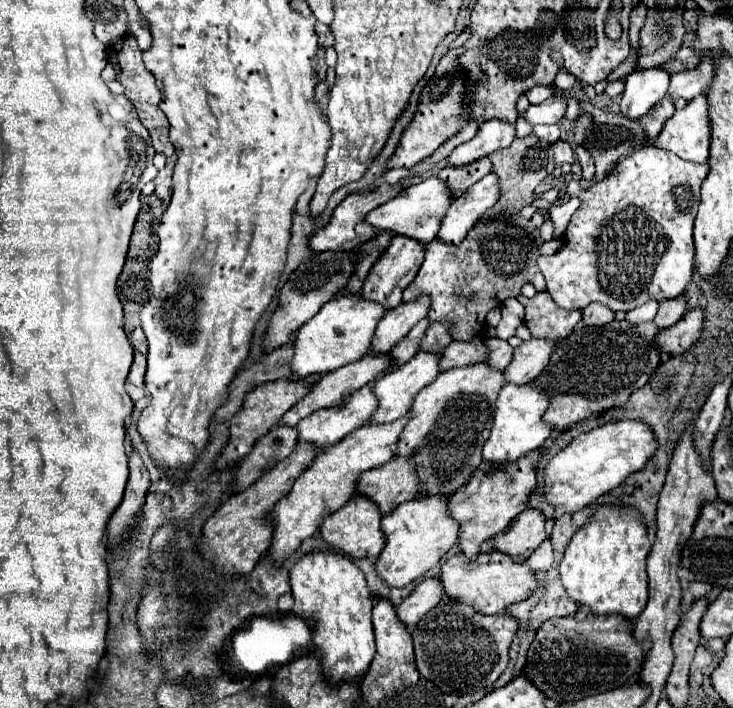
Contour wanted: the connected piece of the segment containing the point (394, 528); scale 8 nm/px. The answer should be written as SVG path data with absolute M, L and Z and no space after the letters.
M428 495L398 505L390 515L382 519L382 531L386 533L386 547L376 561L380 577L390 587L404 587L426 571L438 565L438 561L452 549L458 539L458 521L448 511L448 497Z

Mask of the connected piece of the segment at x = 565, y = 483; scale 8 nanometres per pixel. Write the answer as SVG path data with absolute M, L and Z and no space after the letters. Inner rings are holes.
M622 419L594 427L556 453L544 469L546 501L566 513L576 513L594 503L600 495L618 487L628 475L646 467L658 449L658 439L650 425L642 421Z

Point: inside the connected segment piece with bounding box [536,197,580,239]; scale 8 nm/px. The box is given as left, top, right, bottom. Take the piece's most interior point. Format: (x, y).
(560, 214)

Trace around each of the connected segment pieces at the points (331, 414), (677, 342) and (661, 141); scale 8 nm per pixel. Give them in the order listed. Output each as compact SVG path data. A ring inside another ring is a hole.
M364 385L346 397L344 405L314 411L310 417L298 423L298 441L312 443L316 449L338 443L350 431L362 427L368 417L378 409L378 399L372 387Z
M694 307L678 323L662 329L662 333L658 335L658 349L662 349L662 355L682 355L700 339L702 329L704 309Z
M706 93L694 97L692 101L688 101L688 105L680 111L674 113L674 117L670 117L670 121L666 121L662 133L658 135L658 139L652 139L652 141L658 141L656 147L662 147L674 155L678 155L680 159L686 159L686 161L694 161L694 163L706 163L708 161L708 151L710 151L710 119L708 119L708 97Z

